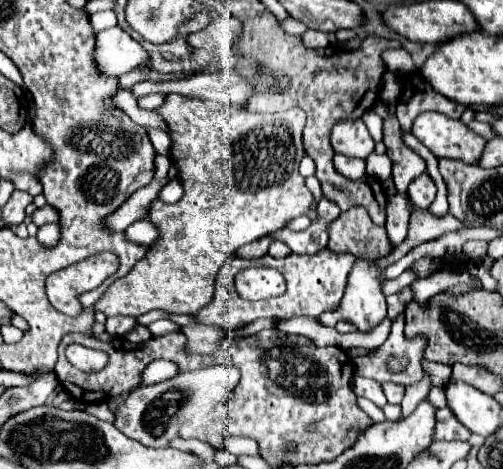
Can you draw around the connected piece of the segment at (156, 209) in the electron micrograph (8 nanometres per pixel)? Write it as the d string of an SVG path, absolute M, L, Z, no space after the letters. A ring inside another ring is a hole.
M171 93L169 97L165 97L165 103L155 111L167 123L167 133L171 137L169 155L173 157L173 163L179 169L185 195L173 205L165 205L163 201L155 201L149 205L145 219L153 221L153 225L159 231L159 239L153 245L149 245L145 257L139 261L137 267L133 267L125 277L113 281L111 287L107 287L105 295L101 295L101 299L95 305L95 311L105 313L107 317L139 317L153 309L193 315L213 299L217 271L229 257L237 253L241 245L257 241L285 227L291 219L299 215L315 215L313 195L305 185L305 177L299 173L299 163L305 155L305 113L301 109L259 115L247 113L241 107L221 105L217 101L187 99Z

